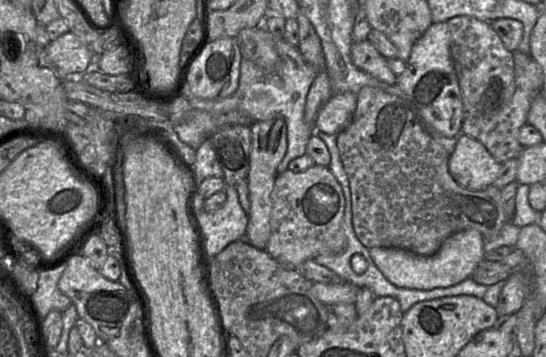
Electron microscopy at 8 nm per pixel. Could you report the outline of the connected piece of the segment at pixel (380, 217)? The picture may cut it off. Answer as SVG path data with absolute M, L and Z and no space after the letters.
M365 86L357 99L352 120L337 135L337 145L350 184L354 233L363 246L367 249L400 249L430 257L439 251L448 237L457 232L473 229L481 232L483 239L493 241L503 227L511 223L501 189L490 186L479 191L468 190L459 185L450 174L448 162L457 137L445 137L425 125L407 97Z

